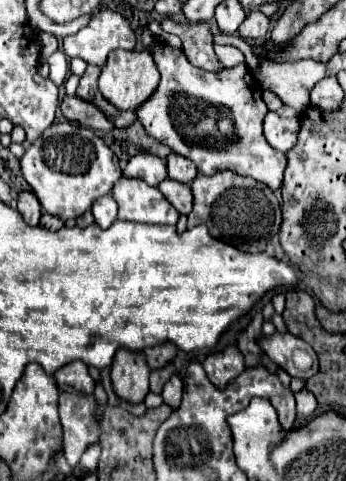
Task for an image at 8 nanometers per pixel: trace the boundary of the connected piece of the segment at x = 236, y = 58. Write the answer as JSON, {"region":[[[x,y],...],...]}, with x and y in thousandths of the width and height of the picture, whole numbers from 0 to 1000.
{"region":[[[618,91],[618,108],[624,108],[624,116],[636,121],[636,129],[653,141],[682,137],[688,129],[705,125],[705,112],[688,100],[676,100],[676,96],[630,96],[630,91]]]}

